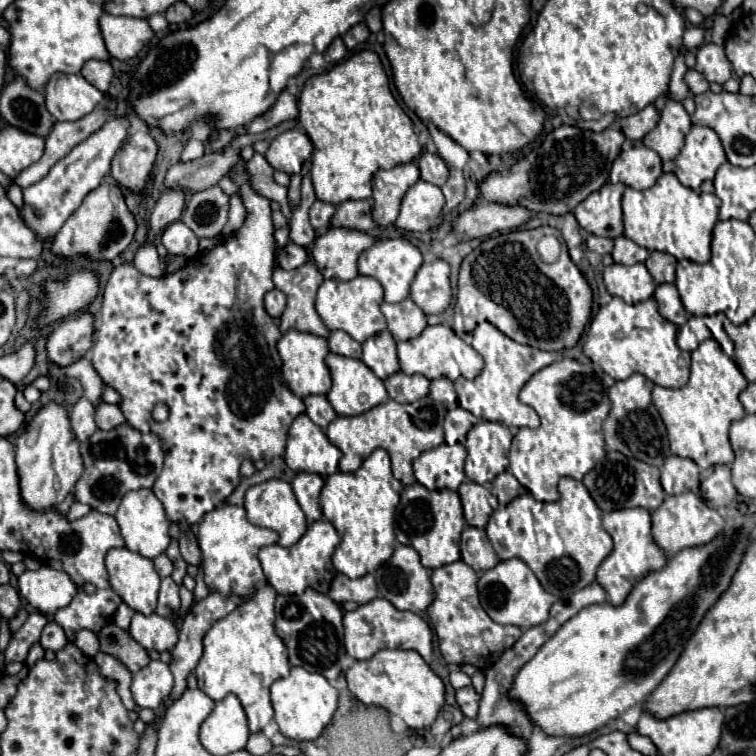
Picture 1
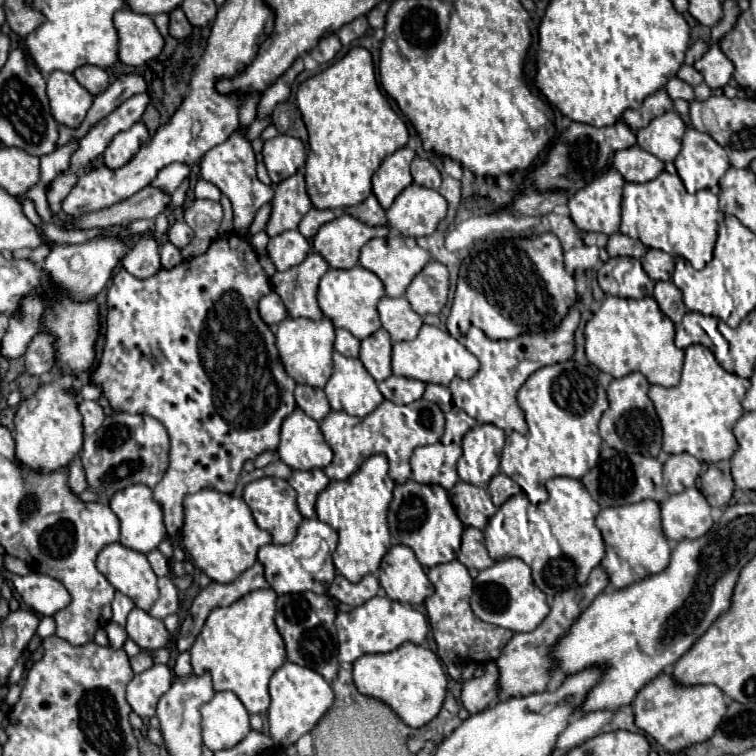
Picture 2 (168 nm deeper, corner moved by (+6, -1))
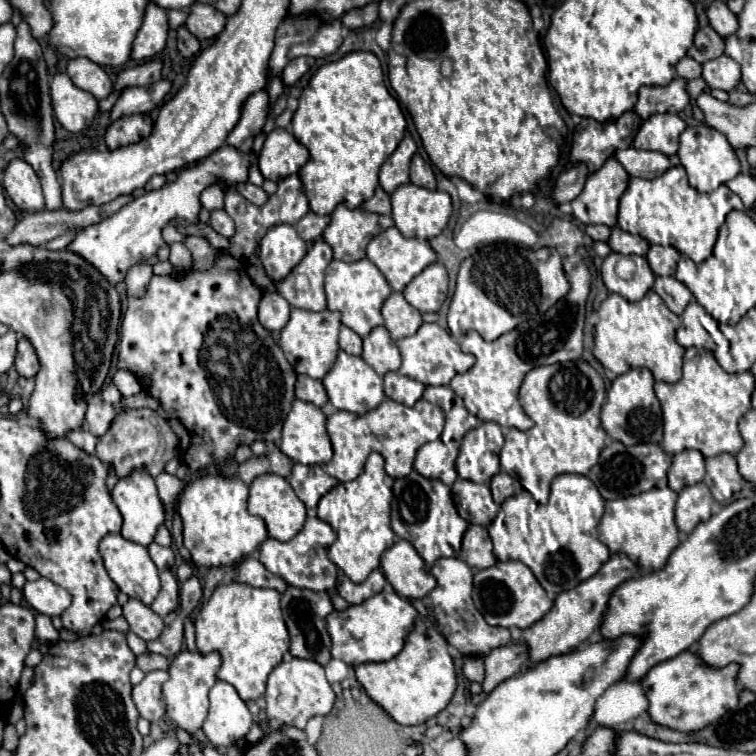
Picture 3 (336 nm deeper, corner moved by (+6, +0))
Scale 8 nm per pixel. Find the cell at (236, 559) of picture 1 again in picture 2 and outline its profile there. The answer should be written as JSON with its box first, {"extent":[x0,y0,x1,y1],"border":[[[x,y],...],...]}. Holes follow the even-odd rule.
{"extent":[182,489,272,583],"border":[[[202,489],[184,499],[184,527],[182,543],[190,559],[216,583],[232,583],[256,563],[256,553],[262,545],[272,541],[268,531],[262,531],[248,509],[248,505],[232,495]]]}

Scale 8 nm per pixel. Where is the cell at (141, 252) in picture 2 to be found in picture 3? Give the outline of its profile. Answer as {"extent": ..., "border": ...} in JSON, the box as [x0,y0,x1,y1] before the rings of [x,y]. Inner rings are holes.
{"extent":[126,262,152,298],"border":[[[142,262],[136,264],[134,268],[130,268],[130,272],[126,274],[126,286],[128,286],[128,294],[134,298],[142,298],[142,294],[146,294],[146,286],[152,278],[152,266]]]}

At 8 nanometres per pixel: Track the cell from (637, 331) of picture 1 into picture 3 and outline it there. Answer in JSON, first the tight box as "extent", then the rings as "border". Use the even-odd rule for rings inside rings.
{"extent":[594,290,684,382],"border":[[[648,290],[638,302],[628,302],[620,294],[608,294],[598,310],[598,324],[594,334],[594,356],[614,374],[624,374],[630,368],[648,368],[656,380],[678,382],[682,378],[684,348],[676,342],[676,328],[680,316],[670,312],[666,302]]]}

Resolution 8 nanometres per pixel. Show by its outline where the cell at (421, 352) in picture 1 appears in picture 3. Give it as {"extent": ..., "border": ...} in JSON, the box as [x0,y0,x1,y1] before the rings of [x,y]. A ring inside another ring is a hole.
{"extent":[396,324,474,386],"border":[[[422,324],[414,336],[396,340],[396,346],[402,354],[402,366],[398,372],[426,386],[448,386],[456,374],[466,372],[474,364],[474,356],[464,354],[460,346],[452,340],[450,332],[446,328],[440,328],[438,324]]]}

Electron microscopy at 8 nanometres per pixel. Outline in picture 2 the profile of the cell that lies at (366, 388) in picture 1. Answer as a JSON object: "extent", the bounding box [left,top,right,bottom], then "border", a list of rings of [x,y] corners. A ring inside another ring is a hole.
{"extent":[324,353,384,417],"border":[[[334,353],[334,371],[324,393],[334,411],[344,411],[354,417],[366,417],[384,401],[362,361],[340,353]]]}

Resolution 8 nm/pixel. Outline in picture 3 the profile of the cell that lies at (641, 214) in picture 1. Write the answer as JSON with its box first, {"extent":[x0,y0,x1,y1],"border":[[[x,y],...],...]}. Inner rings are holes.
{"extent":[618,166,744,264],"border":[[[672,166],[654,180],[630,180],[630,186],[620,198],[618,226],[624,232],[646,238],[650,244],[674,246],[680,254],[686,254],[700,264],[712,254],[718,230],[730,210],[744,210],[744,204],[728,186],[722,184],[710,194],[700,194],[688,184],[686,170],[682,166]]]}

